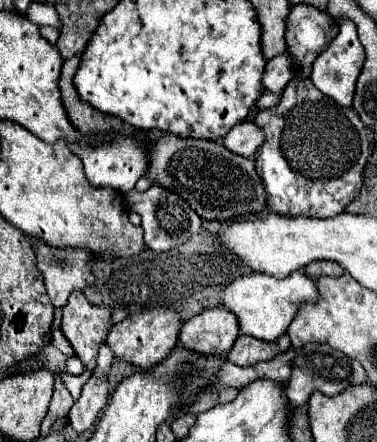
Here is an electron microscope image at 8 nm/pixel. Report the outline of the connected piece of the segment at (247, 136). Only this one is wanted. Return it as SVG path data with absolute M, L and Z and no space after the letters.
M243 121L223 137L223 145L237 155L253 157L259 145L263 145L263 131L253 121Z

